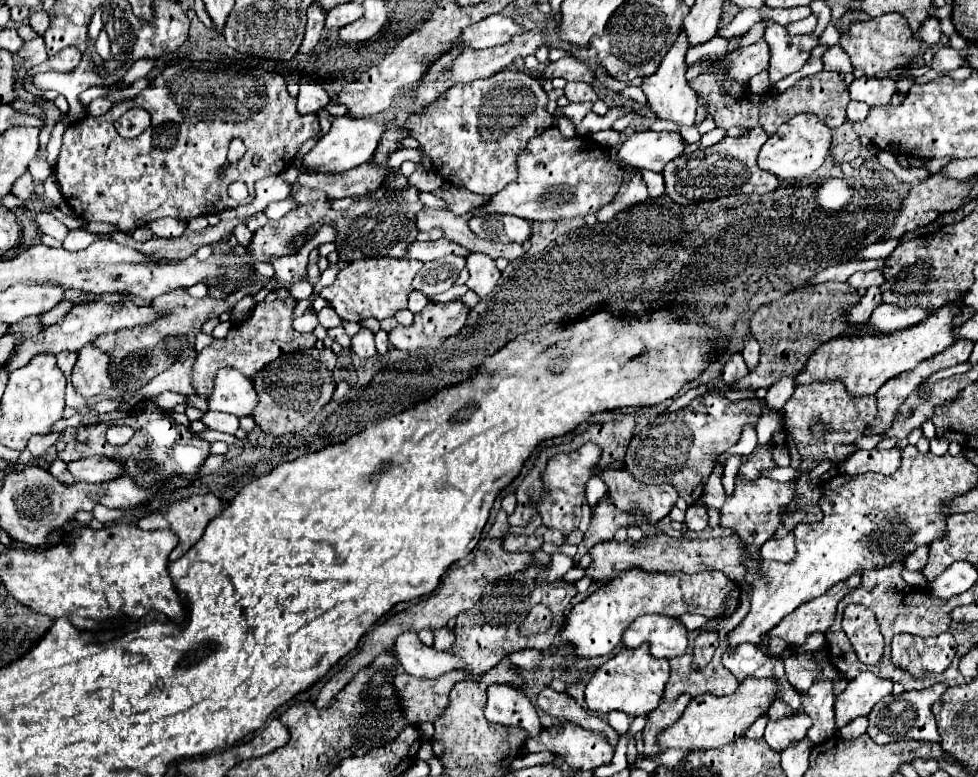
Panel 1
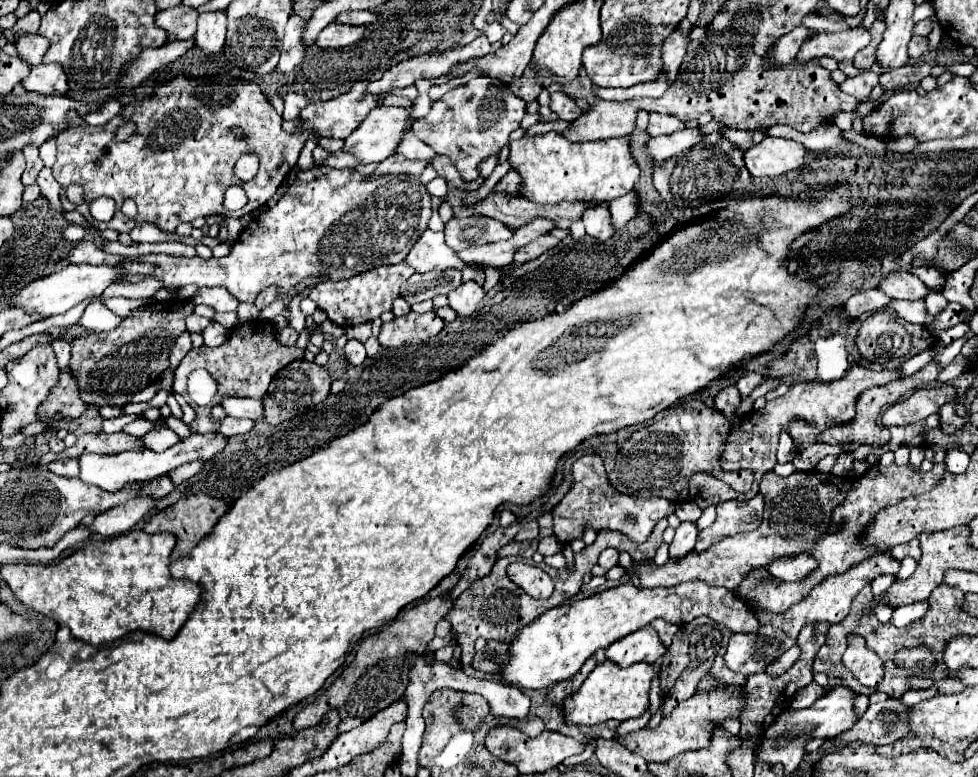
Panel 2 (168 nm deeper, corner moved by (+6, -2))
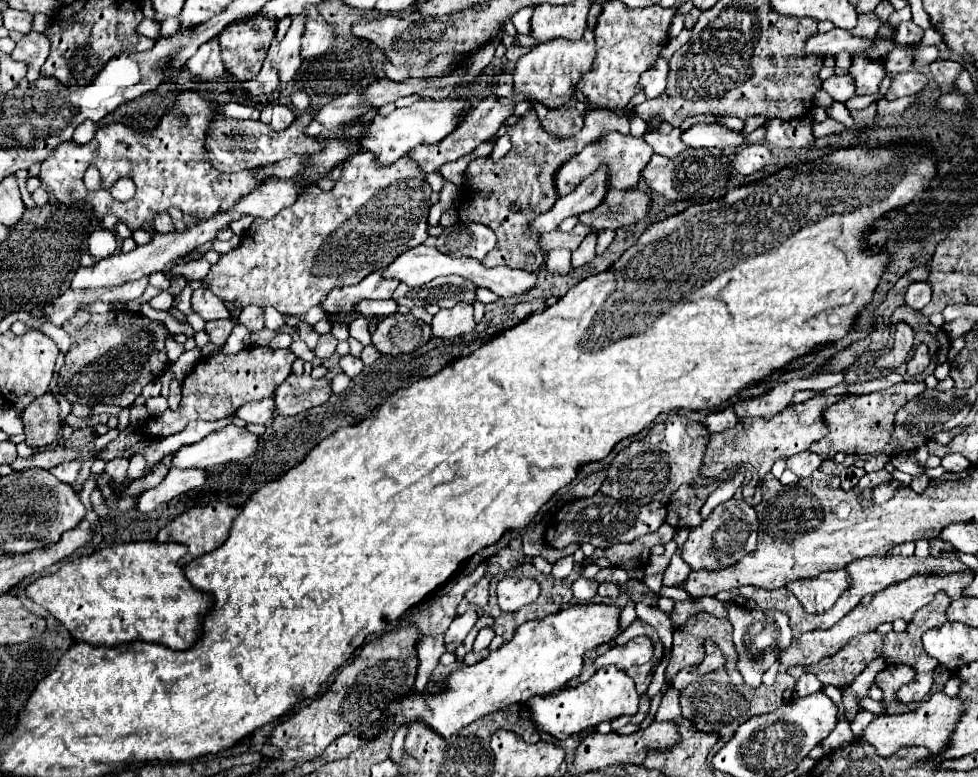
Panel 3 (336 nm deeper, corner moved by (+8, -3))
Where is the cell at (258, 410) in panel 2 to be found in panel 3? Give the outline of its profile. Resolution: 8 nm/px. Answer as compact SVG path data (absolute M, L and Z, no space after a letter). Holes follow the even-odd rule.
M266 398L266 400L258 400L258 402L248 402L244 406L240 406L236 410L236 416L242 418L244 422L252 422L252 424L270 424L274 414L274 400Z

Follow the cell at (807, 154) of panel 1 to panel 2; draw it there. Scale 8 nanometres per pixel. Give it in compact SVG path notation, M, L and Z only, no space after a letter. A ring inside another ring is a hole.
M766 137L762 143L744 151L744 163L752 177L774 177L800 167L804 163L804 155L804 145L792 139Z

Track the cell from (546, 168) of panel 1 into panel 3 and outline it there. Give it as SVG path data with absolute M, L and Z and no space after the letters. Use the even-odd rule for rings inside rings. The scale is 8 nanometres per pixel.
M610 132L604 138L598 138L594 142L590 142L580 154L574 154L570 160L566 160L554 174L554 188L558 192L558 196L566 196L570 194L576 186L582 184L584 178L588 178L590 174L594 174L600 166L606 166L608 170L608 180L606 186L608 188L616 188L616 190L632 190L636 188L642 170L646 168L646 164L652 158L652 150L650 146L644 142L644 138L634 138L634 136L624 136L620 132Z

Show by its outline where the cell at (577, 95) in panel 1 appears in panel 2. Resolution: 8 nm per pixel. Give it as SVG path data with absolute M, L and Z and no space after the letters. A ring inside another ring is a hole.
M550 93L550 105L548 105L562 121L572 121L582 115L580 107L564 93Z

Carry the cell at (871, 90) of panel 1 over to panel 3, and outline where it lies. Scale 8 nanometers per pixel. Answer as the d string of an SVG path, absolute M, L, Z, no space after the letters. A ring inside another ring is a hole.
M850 74L846 76L832 76L822 82L822 88L838 102L846 102L852 96L856 96L856 82Z

